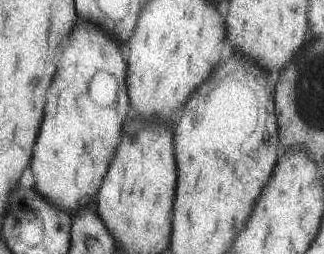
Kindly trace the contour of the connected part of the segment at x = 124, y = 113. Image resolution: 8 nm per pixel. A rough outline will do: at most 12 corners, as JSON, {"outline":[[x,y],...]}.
{"outline":[[60,40],[30,166],[72,212],[98,192],[131,117],[120,42]]}

